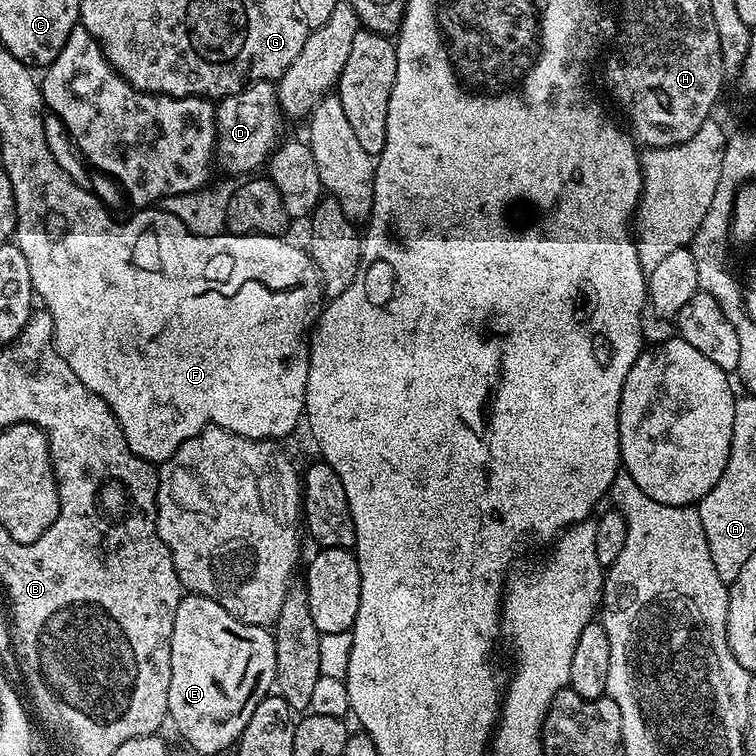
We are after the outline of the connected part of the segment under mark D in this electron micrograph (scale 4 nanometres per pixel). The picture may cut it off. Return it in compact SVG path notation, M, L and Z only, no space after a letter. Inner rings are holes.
M259 80L250 84L238 94L223 97L215 105L216 151L214 160L228 172L252 174L268 163L280 136L280 99L276 97L277 85L271 80ZM255 168L260 168L256 169ZM253 171L253 172L252 172Z

